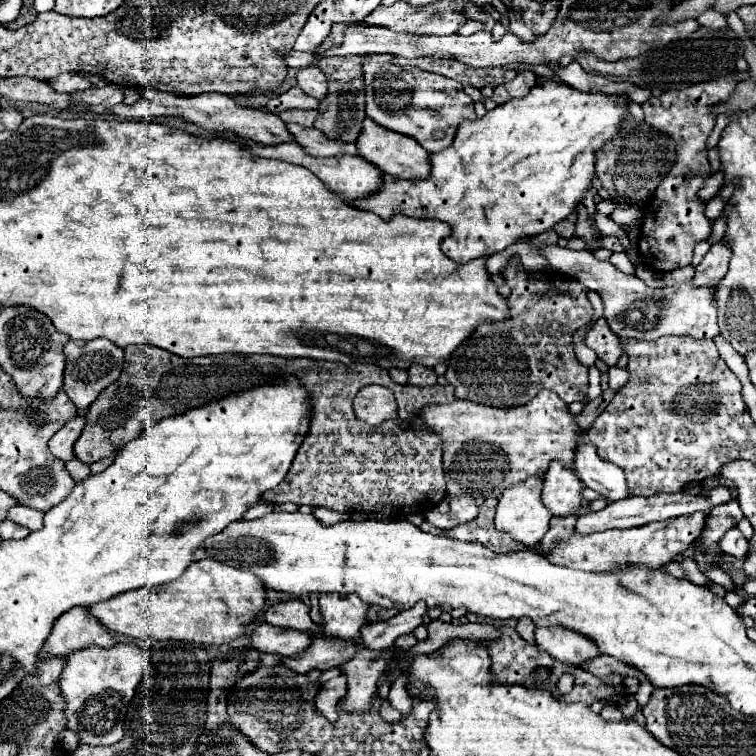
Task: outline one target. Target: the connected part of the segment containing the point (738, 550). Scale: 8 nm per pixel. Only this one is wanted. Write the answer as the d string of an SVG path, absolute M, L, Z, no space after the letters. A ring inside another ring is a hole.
M732 527L722 539L720 539L720 549L726 553L726 555L732 555L732 557L746 557L748 553L748 541L746 537L740 533L738 527Z

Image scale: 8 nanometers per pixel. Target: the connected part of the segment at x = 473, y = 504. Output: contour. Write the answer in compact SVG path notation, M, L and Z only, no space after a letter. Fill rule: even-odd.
M448 497L450 501L450 513L442 515L438 509L428 511L424 517L430 521L434 527L440 529L452 529L464 521L472 521L478 515L478 501L472 497Z

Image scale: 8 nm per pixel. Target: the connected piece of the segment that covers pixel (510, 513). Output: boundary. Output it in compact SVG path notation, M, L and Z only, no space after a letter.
M526 479L522 483L516 483L514 487L508 487L504 495L498 499L496 507L494 517L496 529L508 533L514 541L526 545L528 549L536 547L536 543L544 537L544 533L548 531L548 521L552 517L552 513L540 501L540 491L542 491L542 479Z

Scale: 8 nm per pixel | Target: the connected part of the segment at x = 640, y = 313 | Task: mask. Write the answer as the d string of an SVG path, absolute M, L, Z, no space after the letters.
M560 245L536 247L550 267L558 273L574 277L588 289L594 289L604 303L604 317L610 329L620 339L644 339L656 341L664 335L690 335L694 339L714 339L720 333L718 327L718 305L716 287L694 287L684 281L676 287L652 289L640 277L626 275L616 269L610 261L598 261L590 251L574 251Z

